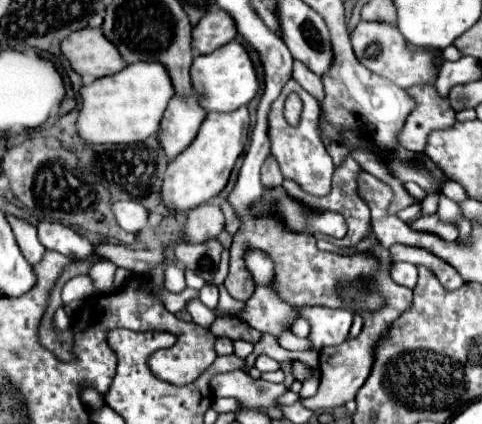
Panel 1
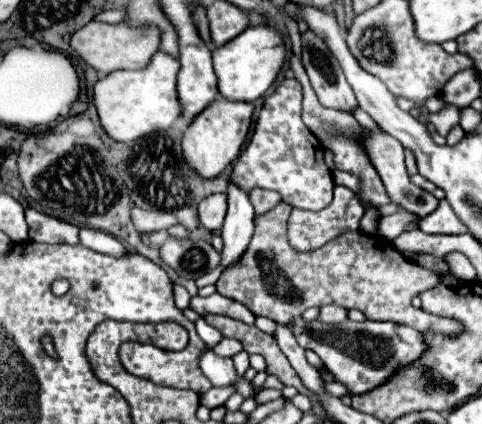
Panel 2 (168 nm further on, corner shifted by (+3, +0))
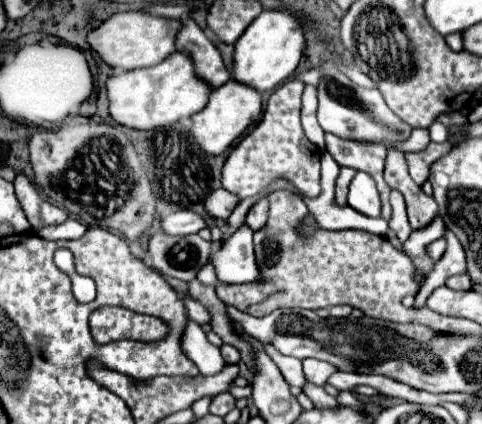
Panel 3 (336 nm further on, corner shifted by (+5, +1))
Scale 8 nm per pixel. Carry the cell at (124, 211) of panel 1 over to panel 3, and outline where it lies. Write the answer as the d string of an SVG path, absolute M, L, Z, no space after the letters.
M179 210L179 212L173 212L165 218L161 218L161 228L163 228L163 232L173 234L173 236L185 236L185 234L195 234L201 228L205 228L205 220L201 216L197 216L195 212Z

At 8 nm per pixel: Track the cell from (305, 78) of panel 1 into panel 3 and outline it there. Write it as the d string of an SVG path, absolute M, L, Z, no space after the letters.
M415 128L407 140L395 143L394 147L402 152L419 152L424 150L429 143L428 129Z

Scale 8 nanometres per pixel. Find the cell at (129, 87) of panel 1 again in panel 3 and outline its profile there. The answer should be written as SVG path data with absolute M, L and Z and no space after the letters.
M173 52L167 60L163 60L157 66L143 70L115 72L113 76L107 78L107 98L111 118L117 124L135 130L163 128L167 124L179 122L181 118L189 118L207 104L209 92L211 88L195 76L191 58L179 52Z

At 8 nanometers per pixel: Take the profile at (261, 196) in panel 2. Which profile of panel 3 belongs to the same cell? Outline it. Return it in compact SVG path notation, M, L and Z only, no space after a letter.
M261 198L257 204L251 206L251 210L247 212L247 224L253 230L259 230L261 226L265 226L267 222L267 198Z

